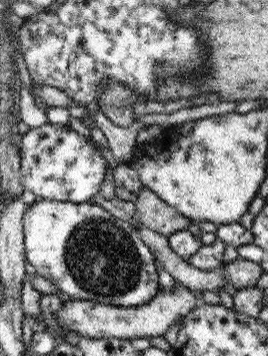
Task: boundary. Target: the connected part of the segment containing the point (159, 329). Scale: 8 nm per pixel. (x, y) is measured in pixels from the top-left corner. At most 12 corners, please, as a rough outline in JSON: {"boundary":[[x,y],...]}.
{"boundary":[[180,282],[122,307],[64,301],[58,320],[84,337],[164,335],[203,301]]}

